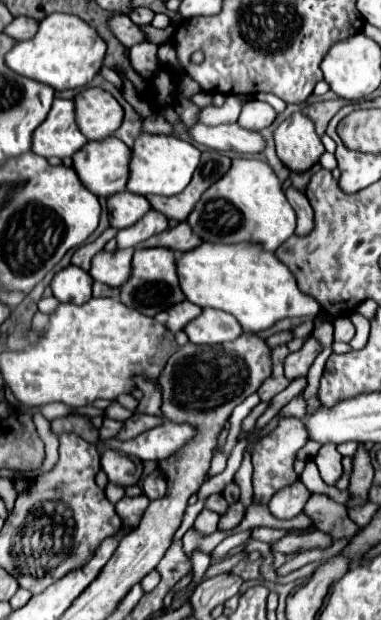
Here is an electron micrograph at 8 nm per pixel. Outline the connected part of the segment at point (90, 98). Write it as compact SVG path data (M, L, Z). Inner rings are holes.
M86 87L74 95L76 123L86 139L110 137L120 125L124 111L118 101L100 87Z

